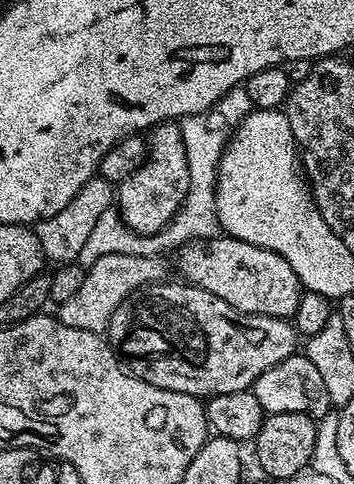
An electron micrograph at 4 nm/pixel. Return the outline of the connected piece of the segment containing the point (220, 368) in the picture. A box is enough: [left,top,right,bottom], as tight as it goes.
[107,281,299,396]

